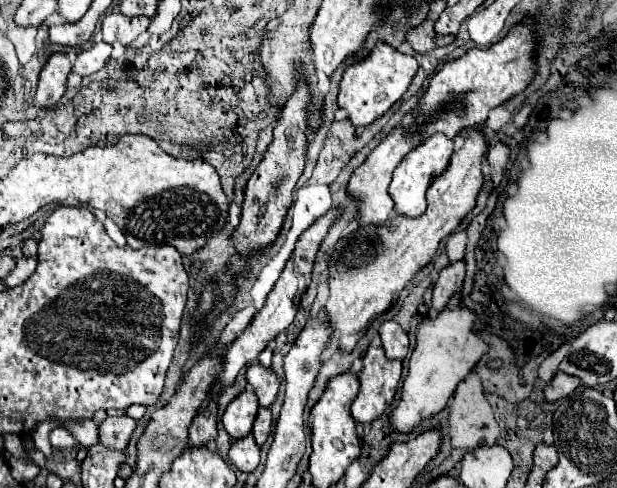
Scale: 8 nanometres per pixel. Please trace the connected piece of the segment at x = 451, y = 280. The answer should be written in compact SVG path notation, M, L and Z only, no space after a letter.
M465 259L449 263L439 271L439 277L433 285L433 311L441 311L465 279Z

